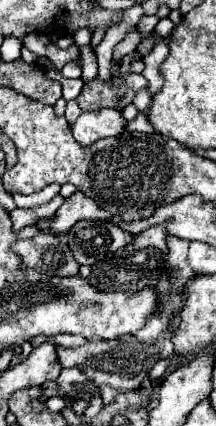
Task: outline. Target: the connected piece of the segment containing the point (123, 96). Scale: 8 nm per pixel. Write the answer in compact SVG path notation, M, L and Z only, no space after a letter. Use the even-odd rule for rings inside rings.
M112 68L112 78L110 82L102 84L96 80L86 82L80 96L76 102L84 112L88 110L100 110L100 108L116 108L122 110L126 104L132 102L134 94L142 88L146 88L148 82L144 76L138 74L128 74L124 80L120 80L118 68Z

